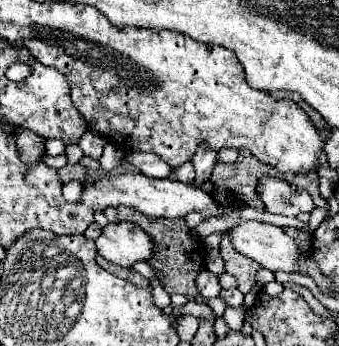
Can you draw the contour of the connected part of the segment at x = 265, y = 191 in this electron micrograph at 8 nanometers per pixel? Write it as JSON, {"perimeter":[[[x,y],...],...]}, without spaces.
{"perimeter":[[[263,176],[255,190],[259,200],[265,204],[265,210],[271,214],[297,216],[315,208],[311,196],[305,190],[299,190],[281,178]]]}

